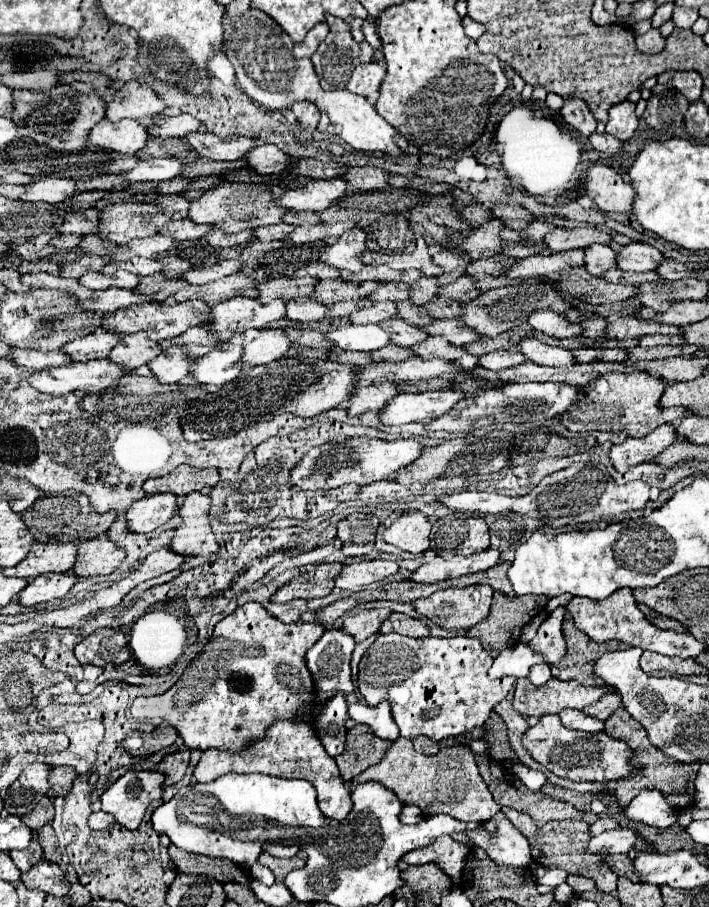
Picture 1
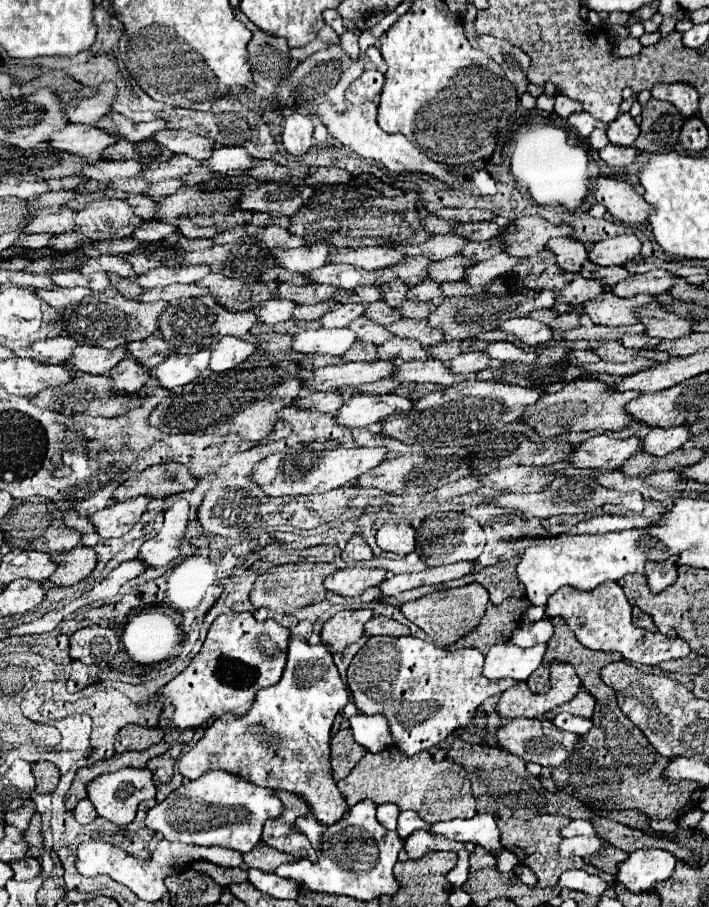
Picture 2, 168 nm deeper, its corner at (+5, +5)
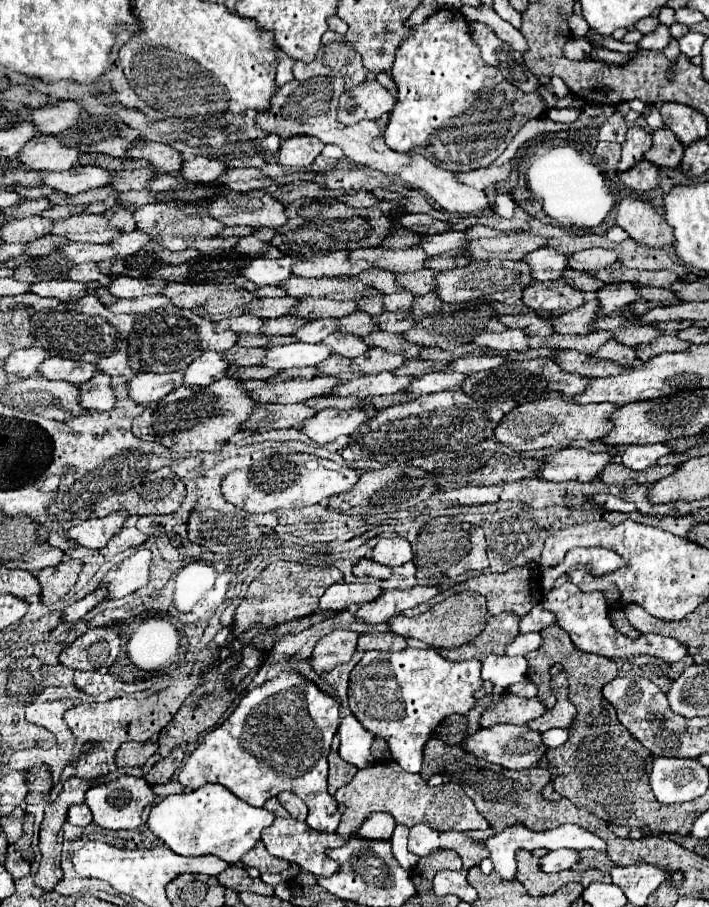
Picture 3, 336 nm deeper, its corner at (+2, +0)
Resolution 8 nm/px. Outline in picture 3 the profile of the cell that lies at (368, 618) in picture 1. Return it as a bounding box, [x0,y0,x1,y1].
[311,630,359,672]

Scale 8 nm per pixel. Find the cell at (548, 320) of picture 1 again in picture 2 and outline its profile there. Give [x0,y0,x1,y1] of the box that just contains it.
[498,317,552,345]

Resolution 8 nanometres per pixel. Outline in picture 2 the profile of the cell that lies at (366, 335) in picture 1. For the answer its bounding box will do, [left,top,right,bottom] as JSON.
[292,327,356,355]

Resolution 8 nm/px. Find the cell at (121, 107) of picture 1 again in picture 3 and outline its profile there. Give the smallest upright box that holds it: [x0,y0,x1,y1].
[31,102,79,134]

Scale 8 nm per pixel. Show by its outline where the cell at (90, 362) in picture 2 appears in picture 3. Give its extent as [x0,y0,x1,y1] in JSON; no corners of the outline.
[39,356,99,384]

